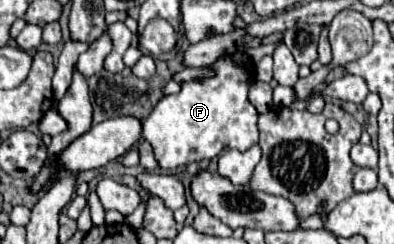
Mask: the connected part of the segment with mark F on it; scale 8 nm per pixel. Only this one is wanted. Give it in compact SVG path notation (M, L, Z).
M233 52L221 54L211 66L215 76L207 76L201 80L189 80L181 82L181 90L173 96L165 96L157 102L153 112L143 120L143 138L153 146L155 158L161 168L175 170L179 166L187 166L191 162L203 160L203 158L215 158L223 150L247 150L257 144L259 130L257 130L257 116L259 112L249 100L249 90L253 84L253 72L235 58Z

